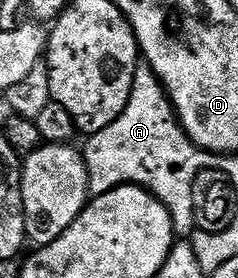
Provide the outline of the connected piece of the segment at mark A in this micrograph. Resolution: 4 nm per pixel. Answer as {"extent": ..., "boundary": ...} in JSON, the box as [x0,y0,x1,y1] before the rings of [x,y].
{"extent":[83,64,219,239],"boundary":[[[138,64],[131,99],[123,115],[119,115],[115,123],[111,123],[103,131],[92,134],[86,141],[89,142],[83,145],[83,156],[89,172],[89,191],[93,197],[118,189],[121,185],[139,185],[155,194],[167,207],[173,219],[174,234],[178,238],[189,239],[194,236],[193,229],[195,230],[197,225],[197,208],[195,207],[197,178],[212,171],[219,163],[219,159],[215,159],[215,153],[208,153],[207,150],[201,149],[186,135],[185,128],[178,121],[169,96],[161,85],[161,80],[153,74],[150,65]]]}

